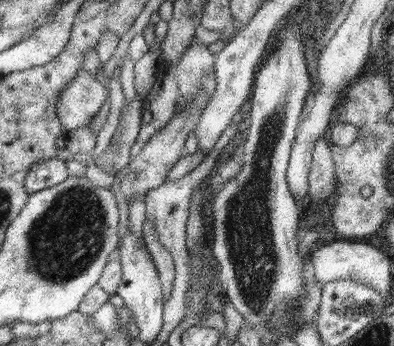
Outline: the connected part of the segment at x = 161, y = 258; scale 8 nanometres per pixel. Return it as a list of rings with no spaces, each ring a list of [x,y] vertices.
[[[144,219],[144,223],[142,223],[142,237],[145,249],[155,265],[158,280],[160,281],[162,300],[165,302],[170,298],[170,291],[175,279],[175,268],[168,251],[163,249],[160,243],[158,243],[158,235],[156,235],[156,231],[152,229],[152,226],[154,225],[148,219]]]

